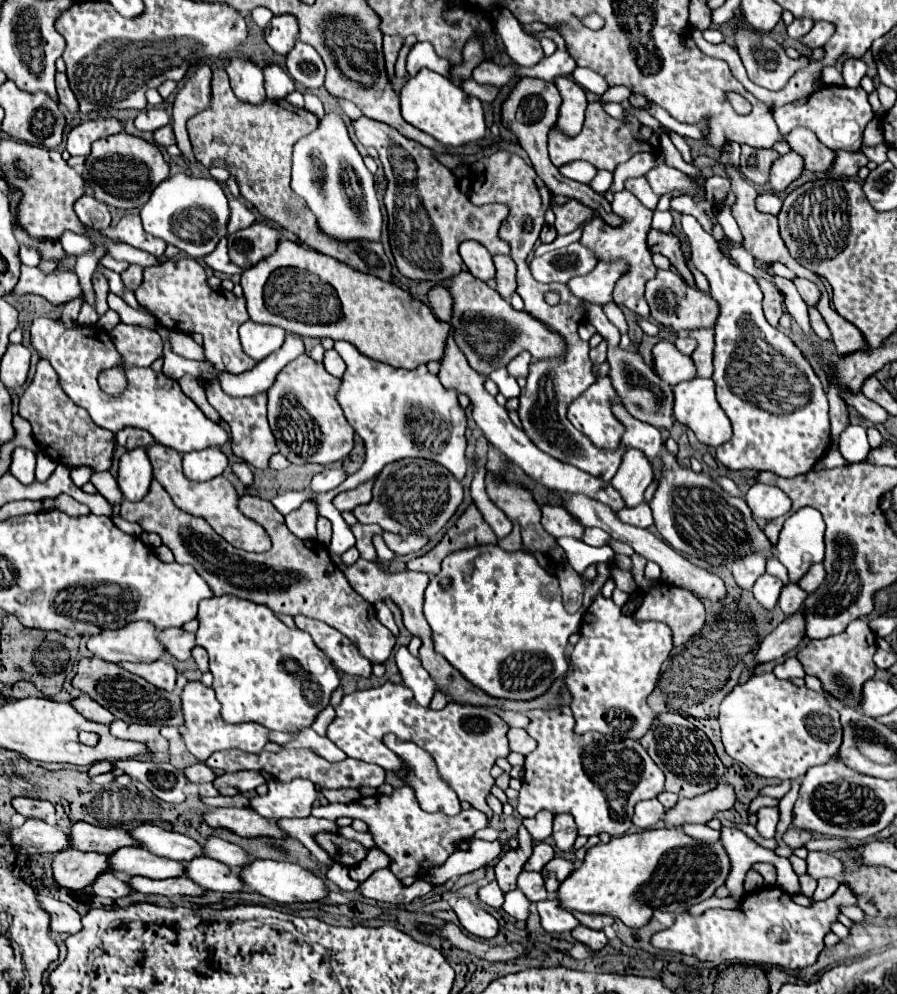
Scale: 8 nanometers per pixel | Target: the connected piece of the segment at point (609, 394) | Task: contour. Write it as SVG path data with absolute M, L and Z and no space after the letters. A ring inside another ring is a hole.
M598 377L596 383L590 385L590 387L568 407L568 421L570 421L578 431L582 431L588 439L592 439L592 443L594 443L598 449L604 449L604 451L616 451L616 447L620 445L620 439L622 439L622 435L624 435L624 423L620 423L620 419L616 419L616 415L612 415L612 399L616 399L616 403L620 403L620 405L624 407L622 399L616 395L616 391L614 391L614 387L612 387L612 381L610 381L608 377Z

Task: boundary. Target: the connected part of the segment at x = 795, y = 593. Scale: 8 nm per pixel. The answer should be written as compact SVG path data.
M788 583L788 585L782 587L780 599L778 599L778 607L784 611L784 615L792 615L792 613L796 613L804 605L806 597L808 597L806 591L802 591L794 583Z

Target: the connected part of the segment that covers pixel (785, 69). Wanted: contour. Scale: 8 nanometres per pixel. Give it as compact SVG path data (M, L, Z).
M740 25L738 33L736 33L736 47L738 47L738 53L742 57L742 63L748 71L748 79L764 89L770 89L770 91L780 91L786 87L788 79L792 79L792 75L804 67L808 67L808 63L812 63L810 57L802 55L798 59L790 59L782 45L778 41L774 41L772 37L768 35L762 35L762 33L756 33L744 25Z

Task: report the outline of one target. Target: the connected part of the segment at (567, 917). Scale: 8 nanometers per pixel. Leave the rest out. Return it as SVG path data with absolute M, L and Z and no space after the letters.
M554 899L540 901L538 913L540 913L540 919L542 919L542 927L548 933L566 933L566 931L572 931L580 925L578 919L570 911L558 907L558 901L554 901Z

